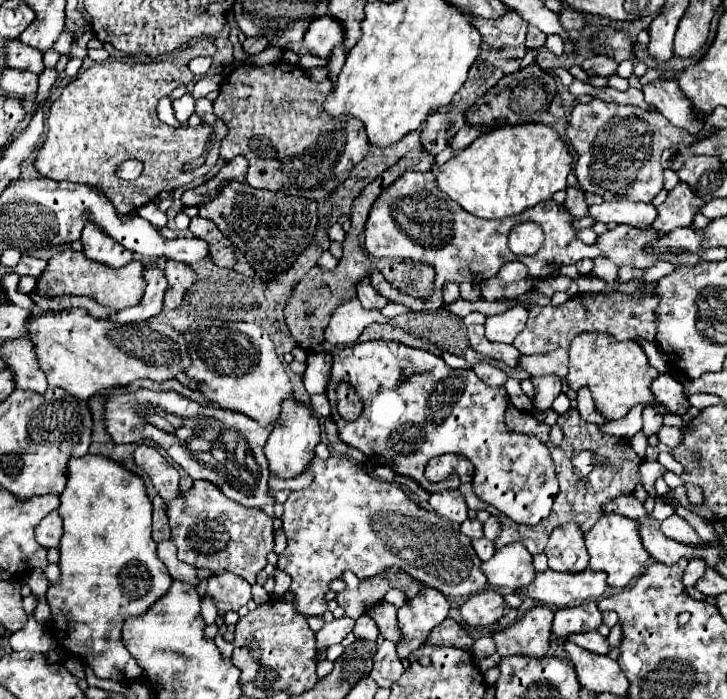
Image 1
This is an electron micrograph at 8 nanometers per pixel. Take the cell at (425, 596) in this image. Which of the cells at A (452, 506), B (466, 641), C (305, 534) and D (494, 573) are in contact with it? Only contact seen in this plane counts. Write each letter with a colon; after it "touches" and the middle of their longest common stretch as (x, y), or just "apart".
A: apart
B: touches (434, 627)
C: touches (436, 589)
D: apart

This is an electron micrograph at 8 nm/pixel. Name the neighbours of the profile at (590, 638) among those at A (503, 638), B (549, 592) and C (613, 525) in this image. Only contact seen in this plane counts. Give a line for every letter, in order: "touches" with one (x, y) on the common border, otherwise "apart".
A: apart
B: apart
C: apart

